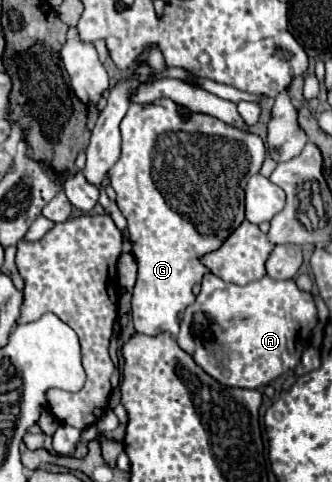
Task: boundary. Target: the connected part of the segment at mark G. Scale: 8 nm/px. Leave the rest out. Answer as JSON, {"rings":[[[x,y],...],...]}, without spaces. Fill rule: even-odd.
{"rings":[[[163,100],[165,106],[131,104],[121,120],[121,158],[109,170],[111,186],[117,192],[117,206],[127,218],[127,232],[133,244],[139,272],[133,288],[133,324],[135,330],[147,336],[179,332],[181,312],[193,302],[193,284],[209,272],[199,258],[205,252],[217,250],[223,240],[243,220],[243,188],[247,180],[259,172],[267,150],[265,142],[249,132],[231,128],[225,122],[193,112],[173,100]]]}

